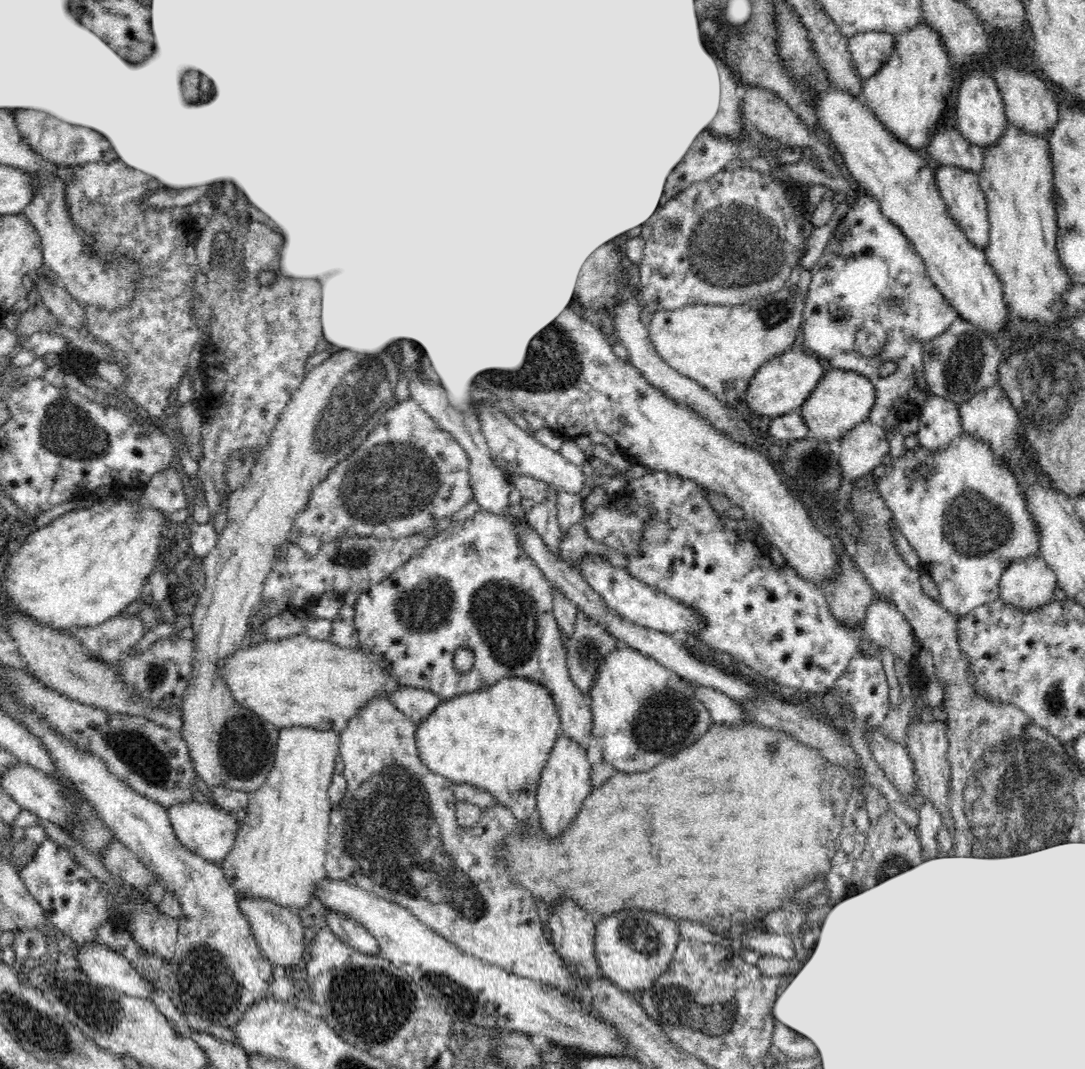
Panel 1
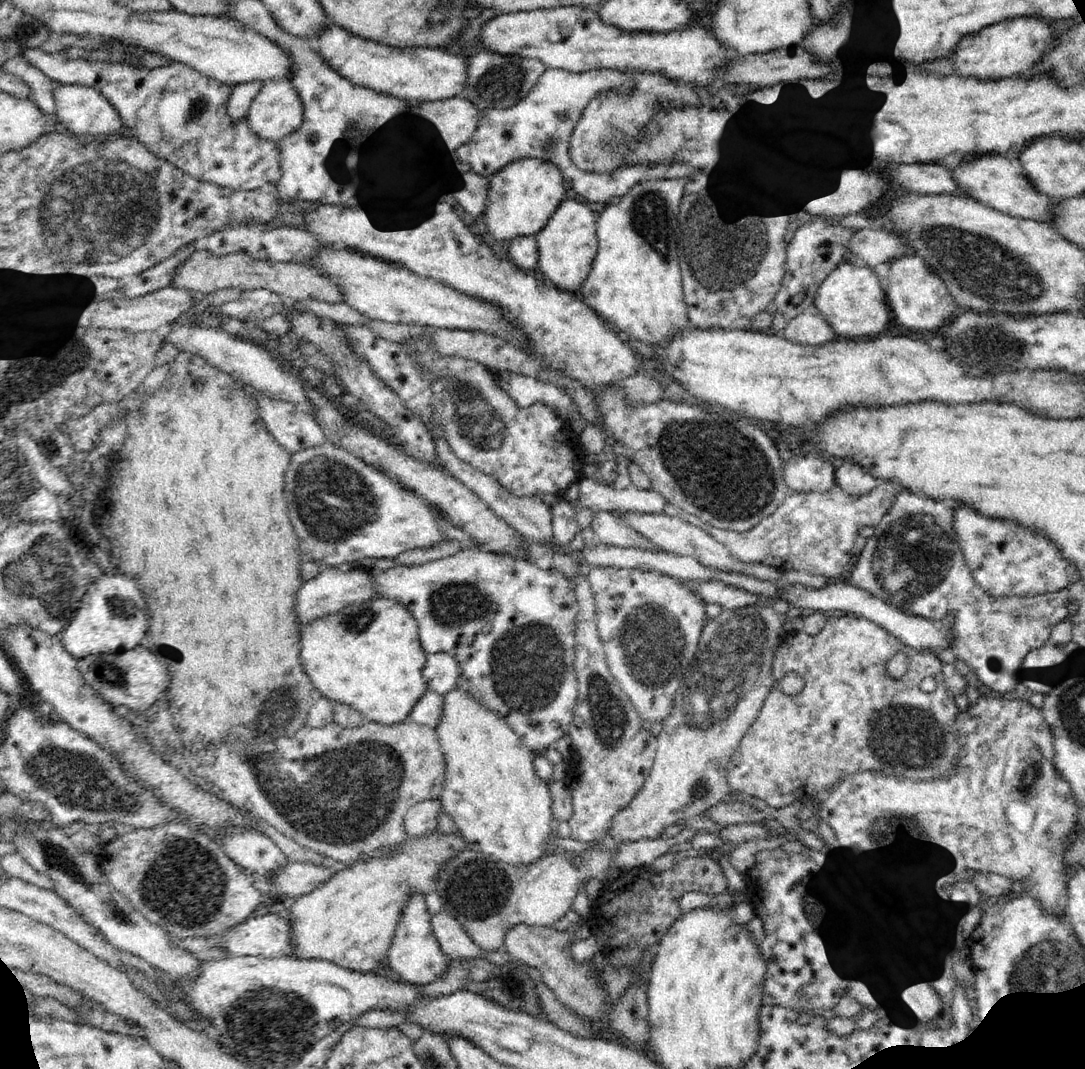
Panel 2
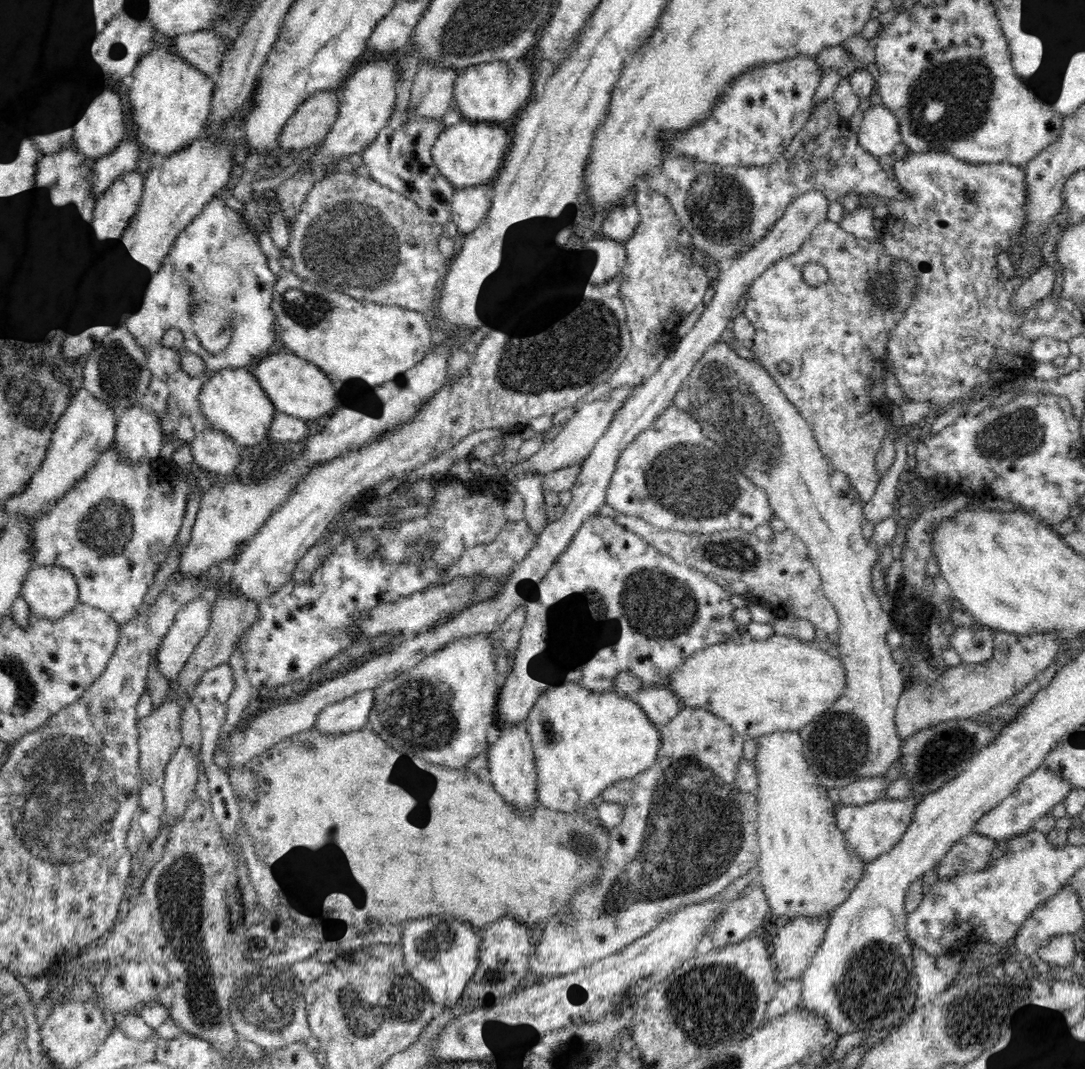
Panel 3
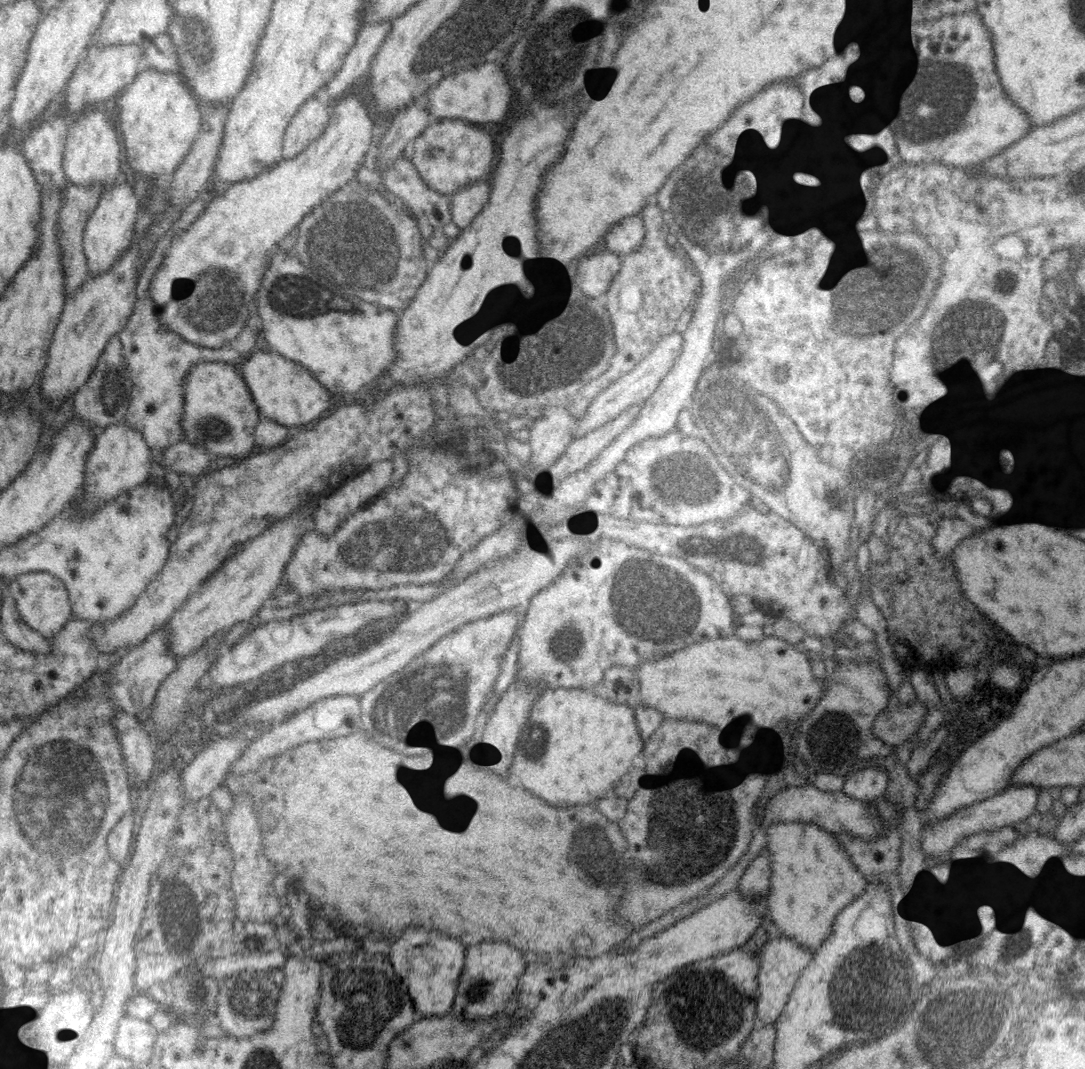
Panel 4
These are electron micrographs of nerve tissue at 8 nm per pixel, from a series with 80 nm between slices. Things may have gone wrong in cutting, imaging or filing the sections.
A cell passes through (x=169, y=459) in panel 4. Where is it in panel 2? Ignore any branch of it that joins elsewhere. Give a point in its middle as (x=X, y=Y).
(x=471, y=190)

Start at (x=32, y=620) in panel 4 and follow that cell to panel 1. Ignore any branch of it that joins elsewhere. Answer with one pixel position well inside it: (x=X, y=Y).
(x=1028, y=583)

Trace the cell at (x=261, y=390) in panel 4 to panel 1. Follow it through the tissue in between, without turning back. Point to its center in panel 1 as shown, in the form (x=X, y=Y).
(x=781, y=385)

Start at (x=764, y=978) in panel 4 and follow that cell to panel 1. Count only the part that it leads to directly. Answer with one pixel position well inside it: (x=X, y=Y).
(x=280, y=931)

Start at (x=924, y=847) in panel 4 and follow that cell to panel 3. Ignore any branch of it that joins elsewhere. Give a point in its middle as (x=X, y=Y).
(x=1037, y=794)

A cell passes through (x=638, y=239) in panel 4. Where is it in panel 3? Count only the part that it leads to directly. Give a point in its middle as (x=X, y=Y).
(x=619, y=224)

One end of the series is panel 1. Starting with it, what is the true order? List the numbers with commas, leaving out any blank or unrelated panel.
1, 3, 2, 4

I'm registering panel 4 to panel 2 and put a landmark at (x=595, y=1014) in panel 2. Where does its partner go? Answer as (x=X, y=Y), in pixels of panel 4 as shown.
(x=999, y=689)

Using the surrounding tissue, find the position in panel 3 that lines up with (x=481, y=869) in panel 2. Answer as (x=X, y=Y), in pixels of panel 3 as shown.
(x=819, y=731)

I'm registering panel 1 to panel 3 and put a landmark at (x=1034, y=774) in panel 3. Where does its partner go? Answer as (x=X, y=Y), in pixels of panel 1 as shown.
(x=50, y=774)

